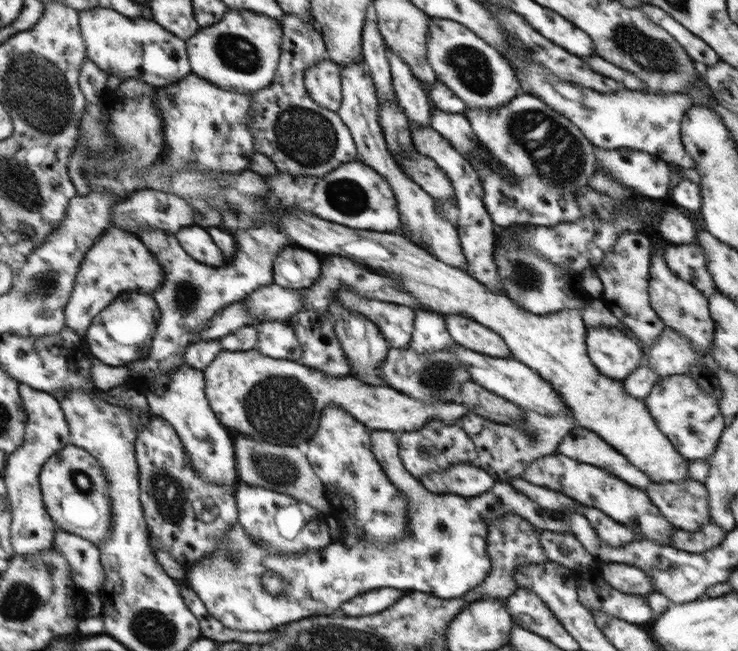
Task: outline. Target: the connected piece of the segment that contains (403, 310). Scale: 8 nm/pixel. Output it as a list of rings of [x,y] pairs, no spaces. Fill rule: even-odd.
[[[344,288],[337,296],[348,310],[352,310],[352,314],[362,314],[375,322],[390,348],[405,348],[411,343],[415,333],[416,310],[394,302],[368,299],[352,288]]]

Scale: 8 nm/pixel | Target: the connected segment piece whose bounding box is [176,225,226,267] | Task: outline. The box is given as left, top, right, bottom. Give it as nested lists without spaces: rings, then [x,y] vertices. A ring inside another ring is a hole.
[[[200,225],[184,227],[176,233],[182,246],[206,267],[221,267],[226,263],[223,249],[218,248],[215,237],[208,232],[208,229]]]

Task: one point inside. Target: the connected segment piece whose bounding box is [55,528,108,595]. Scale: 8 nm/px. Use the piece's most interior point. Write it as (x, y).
(85, 557)

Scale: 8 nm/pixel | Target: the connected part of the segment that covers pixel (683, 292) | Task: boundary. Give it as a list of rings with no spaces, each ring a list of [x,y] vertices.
[[[663,248],[651,252],[649,278],[649,300],[654,312],[659,314],[665,327],[676,331],[688,339],[698,351],[704,355],[710,354],[710,347],[714,343],[714,320],[710,318],[708,297],[704,296],[693,284],[682,280],[674,274],[663,259]]]

